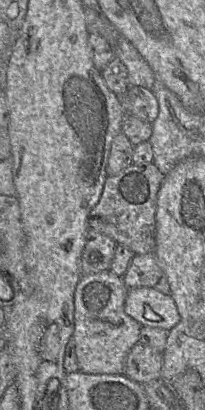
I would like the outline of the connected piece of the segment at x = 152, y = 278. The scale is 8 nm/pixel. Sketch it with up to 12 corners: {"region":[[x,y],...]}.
{"region":[[154,253],[135,255],[123,280],[154,287],[163,276]]}

